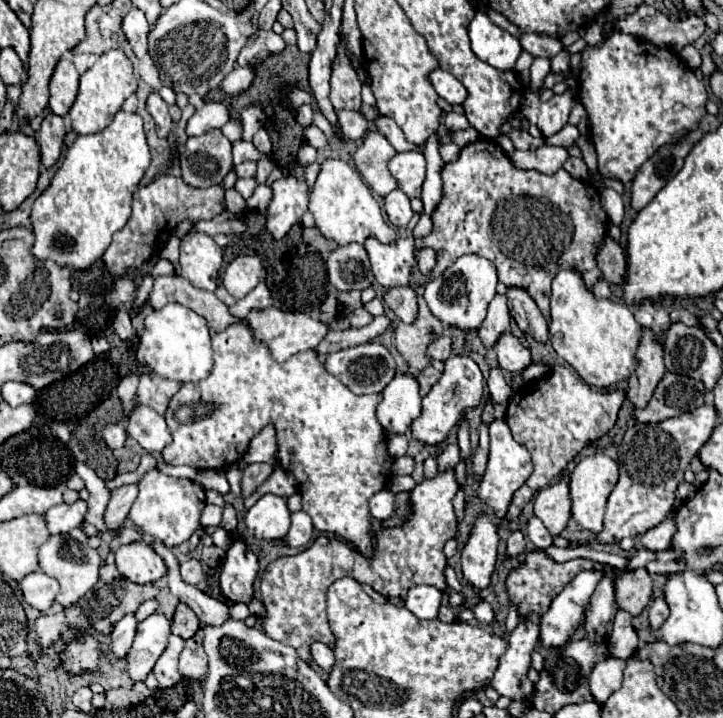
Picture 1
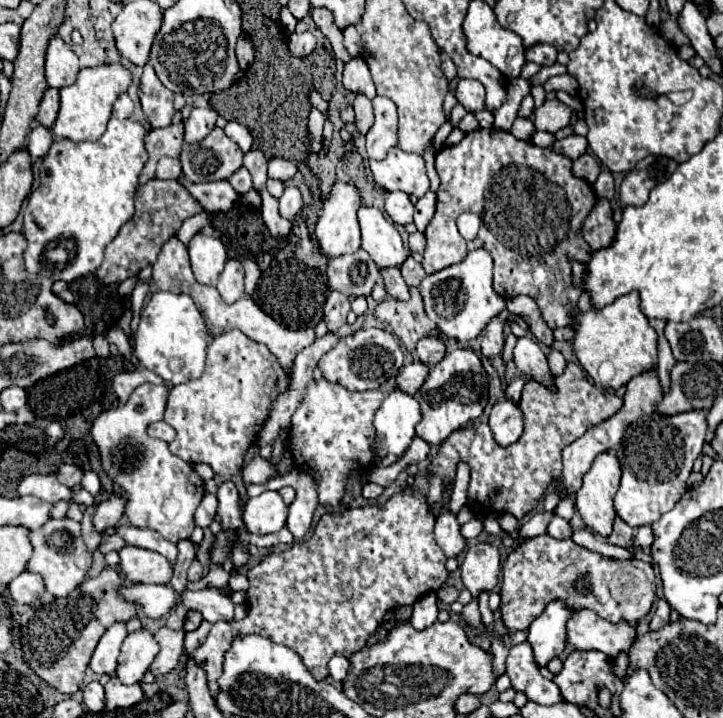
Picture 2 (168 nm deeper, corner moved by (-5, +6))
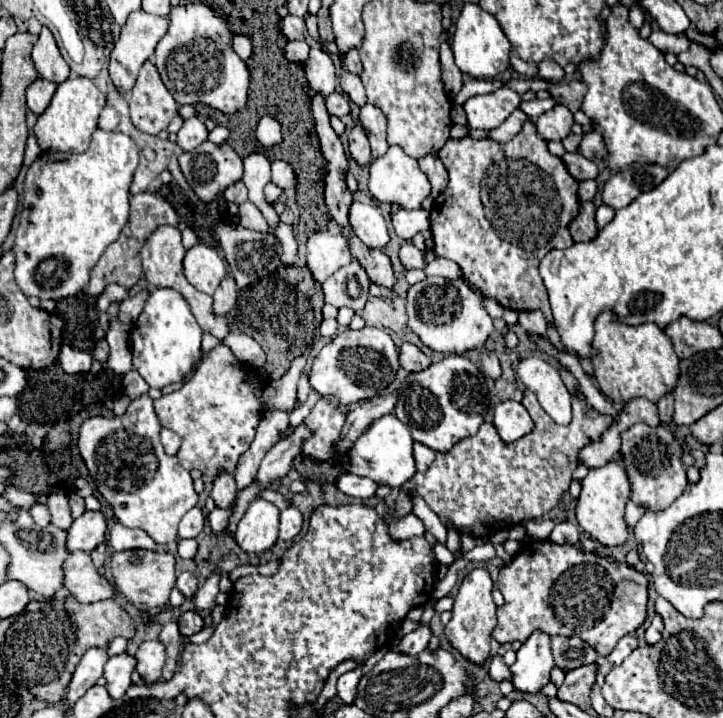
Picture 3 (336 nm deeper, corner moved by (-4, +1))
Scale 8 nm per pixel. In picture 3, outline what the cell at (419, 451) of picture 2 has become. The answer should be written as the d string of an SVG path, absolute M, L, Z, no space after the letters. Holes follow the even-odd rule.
M414 443L414 459L416 459L416 470L424 472L432 465L436 452L422 443Z

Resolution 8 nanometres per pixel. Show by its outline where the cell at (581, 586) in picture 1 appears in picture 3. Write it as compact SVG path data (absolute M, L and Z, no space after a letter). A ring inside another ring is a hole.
M538 631L532 633L516 653L516 661L510 667L514 689L520 693L540 693L542 687L550 683L552 667L550 635Z

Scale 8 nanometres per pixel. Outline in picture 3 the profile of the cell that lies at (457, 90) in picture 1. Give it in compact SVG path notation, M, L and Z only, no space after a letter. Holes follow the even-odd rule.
M500 87L488 95L472 97L464 103L464 111L468 115L468 127L476 129L496 129L502 125L514 109L520 105L520 95L512 89Z

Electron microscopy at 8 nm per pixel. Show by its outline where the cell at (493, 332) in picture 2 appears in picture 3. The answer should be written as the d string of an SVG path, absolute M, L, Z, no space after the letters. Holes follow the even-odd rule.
M492 351L482 355L482 371L484 371L484 375L488 375L488 377L492 377L492 379L498 379L498 377L502 375L500 361L498 361L498 357L496 357Z

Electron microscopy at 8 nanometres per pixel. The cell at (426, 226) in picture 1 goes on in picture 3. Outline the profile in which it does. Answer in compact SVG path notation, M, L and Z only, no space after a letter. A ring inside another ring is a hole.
M404 243L402 245L402 249L400 249L400 263L404 265L404 269L422 269L424 267L422 253L412 243Z

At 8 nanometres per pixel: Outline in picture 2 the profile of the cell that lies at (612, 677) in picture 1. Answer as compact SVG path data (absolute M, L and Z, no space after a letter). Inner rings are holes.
M621 652L615 660L613 660L613 664L611 664L611 672L613 672L613 676L617 676L617 678L625 678L625 674L627 674L627 668L629 668L629 658L627 658L627 652Z

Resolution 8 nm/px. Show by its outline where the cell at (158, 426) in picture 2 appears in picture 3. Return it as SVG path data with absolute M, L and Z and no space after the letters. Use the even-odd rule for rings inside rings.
M162 429L160 437L162 437L162 445L164 445L166 453L168 455L176 455L178 449L180 449L180 437L174 431L170 431L170 429Z

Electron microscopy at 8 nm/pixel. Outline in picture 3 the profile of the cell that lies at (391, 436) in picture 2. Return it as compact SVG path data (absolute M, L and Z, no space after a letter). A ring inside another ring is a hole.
M390 413L390 415L374 421L374 425L370 425L370 429L366 429L366 433L362 433L362 437L358 437L354 449L350 449L350 453L346 453L342 465L350 473L356 473L360 477L368 477L378 485L388 485L394 489L394 487L404 485L416 473L412 443L414 441L412 441L408 427L402 425L402 421L398 421Z

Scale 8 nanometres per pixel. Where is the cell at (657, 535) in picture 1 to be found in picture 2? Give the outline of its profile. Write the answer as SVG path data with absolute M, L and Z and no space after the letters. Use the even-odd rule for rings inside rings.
M649 526L639 528L639 530L637 530L637 534L635 534L635 546L649 548L649 546L653 544L653 540L655 540L655 534L653 534L653 530L651 530Z

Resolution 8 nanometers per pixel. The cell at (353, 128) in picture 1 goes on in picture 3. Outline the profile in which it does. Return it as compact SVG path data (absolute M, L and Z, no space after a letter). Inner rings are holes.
M334 91L326 97L326 107L328 107L328 113L336 115L336 117L344 117L350 113L348 97L344 93L338 93L338 91Z

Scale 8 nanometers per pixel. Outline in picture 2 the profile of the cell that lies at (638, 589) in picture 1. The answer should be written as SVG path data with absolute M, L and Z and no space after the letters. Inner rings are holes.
M547 534L527 538L503 564L501 616L509 632L527 630L551 600L563 600L573 612L591 608L609 622L637 622L649 614L655 600L655 574L643 560L615 560L577 546L571 538L555 540Z

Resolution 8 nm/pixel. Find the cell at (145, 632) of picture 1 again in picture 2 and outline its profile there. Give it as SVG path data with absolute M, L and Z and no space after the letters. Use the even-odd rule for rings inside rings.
M141 628L129 634L121 648L119 666L115 670L117 678L123 684L141 682L157 654L159 654L159 642L155 640L155 634L151 630Z

